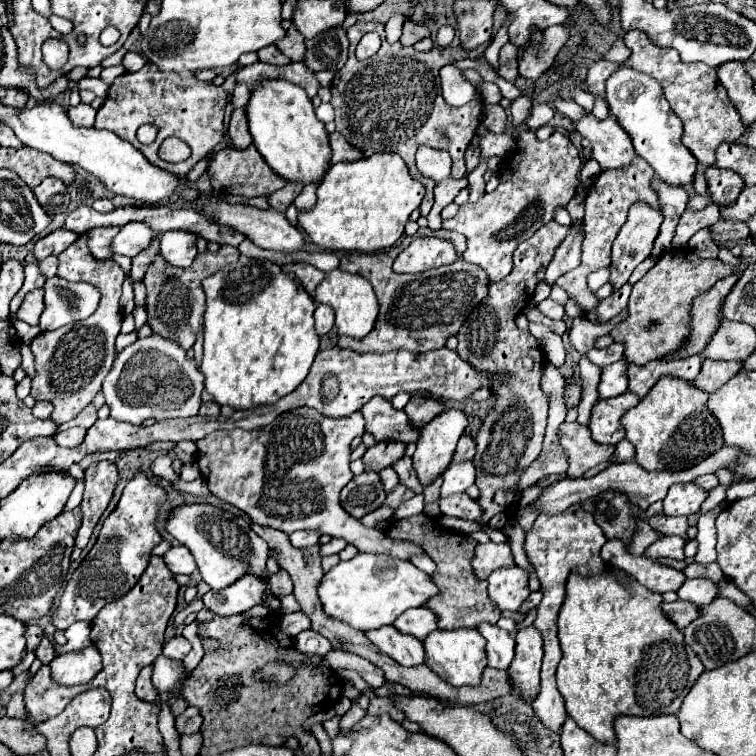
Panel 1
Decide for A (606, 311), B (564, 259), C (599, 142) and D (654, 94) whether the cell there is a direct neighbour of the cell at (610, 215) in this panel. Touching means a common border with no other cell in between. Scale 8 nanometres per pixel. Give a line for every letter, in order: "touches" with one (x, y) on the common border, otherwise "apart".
A: touches (596, 311)
B: touches (580, 256)
C: touches (622, 168)
D: touches (649, 164)

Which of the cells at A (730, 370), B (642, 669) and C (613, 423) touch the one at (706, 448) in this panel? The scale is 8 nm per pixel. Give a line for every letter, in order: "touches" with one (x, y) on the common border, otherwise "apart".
A: touches (701, 389)
B: apart
C: touches (622, 416)

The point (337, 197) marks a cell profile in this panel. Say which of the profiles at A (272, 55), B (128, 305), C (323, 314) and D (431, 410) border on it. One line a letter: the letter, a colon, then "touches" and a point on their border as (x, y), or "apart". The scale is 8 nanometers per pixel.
A: apart
B: apart
C: apart
D: apart

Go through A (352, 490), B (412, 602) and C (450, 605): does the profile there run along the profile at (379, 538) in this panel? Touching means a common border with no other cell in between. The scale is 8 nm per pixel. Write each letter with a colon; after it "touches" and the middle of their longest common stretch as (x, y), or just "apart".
A: touches (342, 506)
B: touches (387, 554)
C: touches (406, 539)

